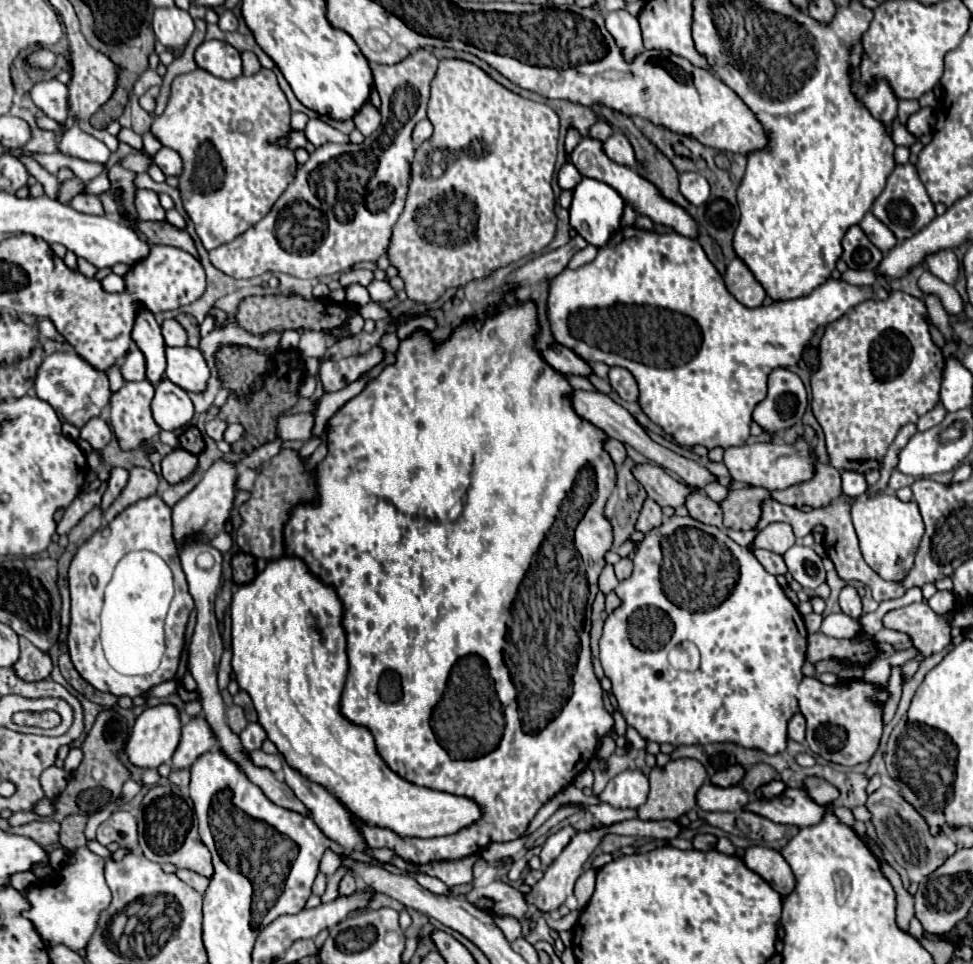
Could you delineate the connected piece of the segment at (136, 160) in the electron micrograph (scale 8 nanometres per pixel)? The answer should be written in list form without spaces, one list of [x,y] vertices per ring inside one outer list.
[[[129,154],[123,158],[123,166],[133,172],[147,172],[153,164],[153,158],[147,154]]]

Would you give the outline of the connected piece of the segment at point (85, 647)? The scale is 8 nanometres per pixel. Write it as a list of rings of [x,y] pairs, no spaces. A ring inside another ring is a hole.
[[[159,496],[143,498],[129,508],[125,508],[111,524],[111,534],[103,536],[101,530],[97,530],[83,546],[79,546],[75,558],[69,566],[69,590],[71,590],[71,624],[69,624],[69,656],[75,666],[75,670],[97,690],[111,692],[115,696],[145,696],[153,686],[163,684],[167,680],[175,680],[181,654],[185,648],[185,630],[191,610],[195,608],[195,602],[187,590],[187,580],[181,570],[179,552],[175,546],[173,530],[171,530],[171,508],[159,500]],[[139,548],[151,548],[151,552],[159,552],[167,564],[171,564],[171,570],[175,572],[175,588],[179,588],[179,596],[175,596],[175,608],[171,608],[171,636],[167,636],[167,656],[163,656],[163,664],[159,664],[159,672],[153,672],[151,676],[119,676],[111,664],[107,664],[102,645],[100,643],[100,619],[99,615],[104,600],[104,589],[107,580],[111,580],[111,572],[115,572],[115,564],[127,552],[139,550]],[[93,578],[97,580],[93,584]]]

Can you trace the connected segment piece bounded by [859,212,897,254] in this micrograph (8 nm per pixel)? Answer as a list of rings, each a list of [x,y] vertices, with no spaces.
[[[867,212],[867,214],[863,216],[863,220],[861,220],[859,226],[861,226],[863,232],[867,234],[867,238],[869,238],[883,254],[887,254],[891,248],[895,248],[897,238],[893,238],[893,232],[891,232],[881,220],[877,220],[871,212]]]

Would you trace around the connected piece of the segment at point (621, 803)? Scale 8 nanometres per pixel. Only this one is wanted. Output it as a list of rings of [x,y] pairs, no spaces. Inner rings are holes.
[[[625,770],[601,792],[601,800],[615,808],[639,808],[649,794],[647,776],[641,770]]]

